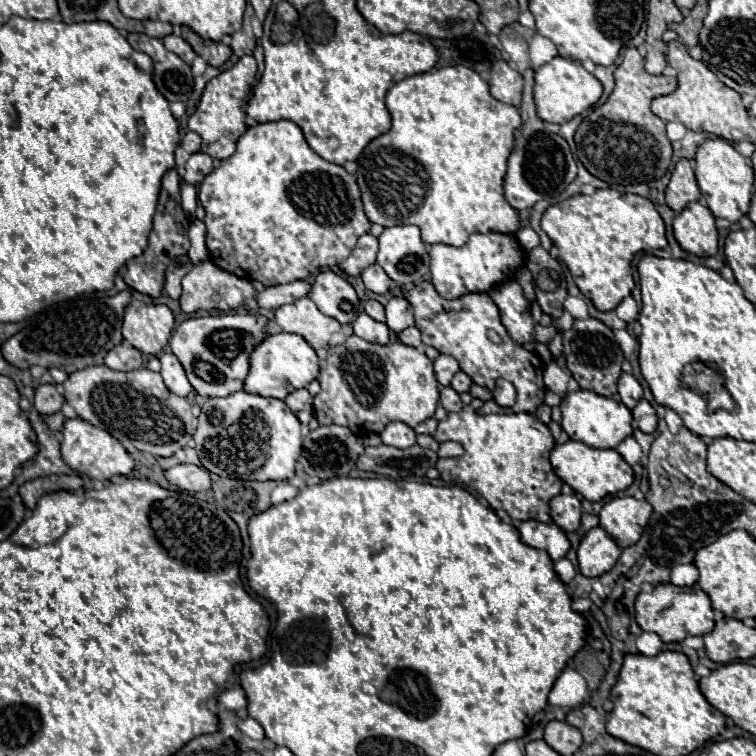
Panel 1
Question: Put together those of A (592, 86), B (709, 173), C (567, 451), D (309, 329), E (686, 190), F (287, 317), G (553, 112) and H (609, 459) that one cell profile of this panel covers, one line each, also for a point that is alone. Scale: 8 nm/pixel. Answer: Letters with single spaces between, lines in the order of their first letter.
A G
B
C H
D F
E

